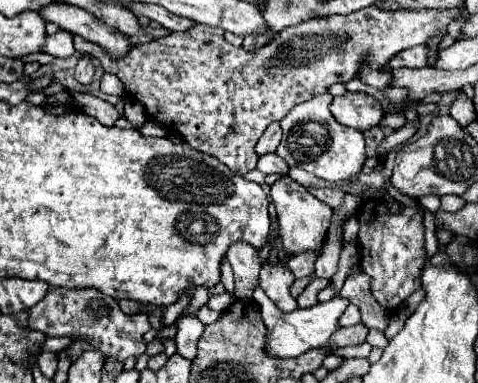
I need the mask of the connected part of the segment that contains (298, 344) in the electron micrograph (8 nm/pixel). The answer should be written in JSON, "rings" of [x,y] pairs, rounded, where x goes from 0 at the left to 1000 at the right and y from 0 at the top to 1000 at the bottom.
{"rings":[[[544,747],[531,757],[529,783],[544,794],[548,841],[561,856],[556,919],[561,919],[561,930],[577,930],[577,935],[619,935],[632,919],[644,919],[649,909],[665,909],[674,898],[682,898],[690,888],[690,877],[707,862],[707,825],[732,794],[728,781],[699,773],[695,783],[686,783],[678,794],[661,794],[653,804],[636,804],[636,809],[619,804],[615,815],[590,815],[569,794],[569,783],[548,762]]]}

